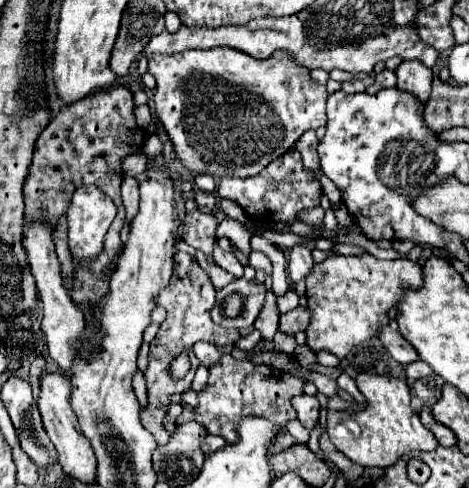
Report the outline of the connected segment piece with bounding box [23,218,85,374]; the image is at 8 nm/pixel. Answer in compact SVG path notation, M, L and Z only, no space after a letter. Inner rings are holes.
M43 218L41 220L27 220L25 228L23 228L23 248L29 256L29 268L31 268L35 282L37 282L37 294L39 294L39 300L43 302L43 310L45 310L41 330L47 336L49 356L65 370L65 374L69 374L71 360L73 360L71 342L81 334L81 330L85 326L85 316L81 310L77 310L77 306L73 304L73 300L67 296L67 292L63 288L61 270L59 270L55 246L51 240L51 224L47 224L47 220L43 220Z

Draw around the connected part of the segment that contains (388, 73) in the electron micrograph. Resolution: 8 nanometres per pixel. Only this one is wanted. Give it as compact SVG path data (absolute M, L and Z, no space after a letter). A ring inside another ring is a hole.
M383 70L383 72L379 72L379 74L375 76L375 82L369 86L367 92L369 92L369 94L371 94L371 92L375 94L375 92L379 92L381 88L393 88L393 86L395 86L395 80L397 80L397 78L395 78L395 72L393 72L393 70Z

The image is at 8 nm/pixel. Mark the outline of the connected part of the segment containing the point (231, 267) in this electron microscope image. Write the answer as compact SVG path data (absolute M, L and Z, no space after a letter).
M215 246L213 258L215 258L215 262L217 262L221 268L225 268L225 270L227 270L229 274L233 274L235 278L239 278L239 276L243 274L243 266L239 264L239 260L237 260L231 252L223 252L219 246Z

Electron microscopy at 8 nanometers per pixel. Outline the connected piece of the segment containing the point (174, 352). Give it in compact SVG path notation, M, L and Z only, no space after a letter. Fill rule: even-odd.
M175 254L175 266L173 266L173 276L169 286L157 296L157 302L167 310L167 318L165 322L159 326L159 332L155 336L155 340L151 342L151 354L149 354L149 368L145 372L145 380L147 380L147 396L149 396L149 408L141 410L141 422L143 426L157 438L157 444L163 446L167 444L167 440L171 438L167 430L163 430L163 420L167 416L167 408L171 404L171 396L177 392L187 392L191 388L191 380L195 376L195 370L199 366L199 360L193 356L191 346L199 340L211 342L211 344L235 344L239 340L239 332L235 330L227 330L227 328L219 328L213 320L211 320L211 308L215 304L215 288L207 276L207 272L203 272L203 268L199 268L197 260L191 254ZM187 352L191 358L191 370L185 378L173 378L171 376L171 362L179 356Z

